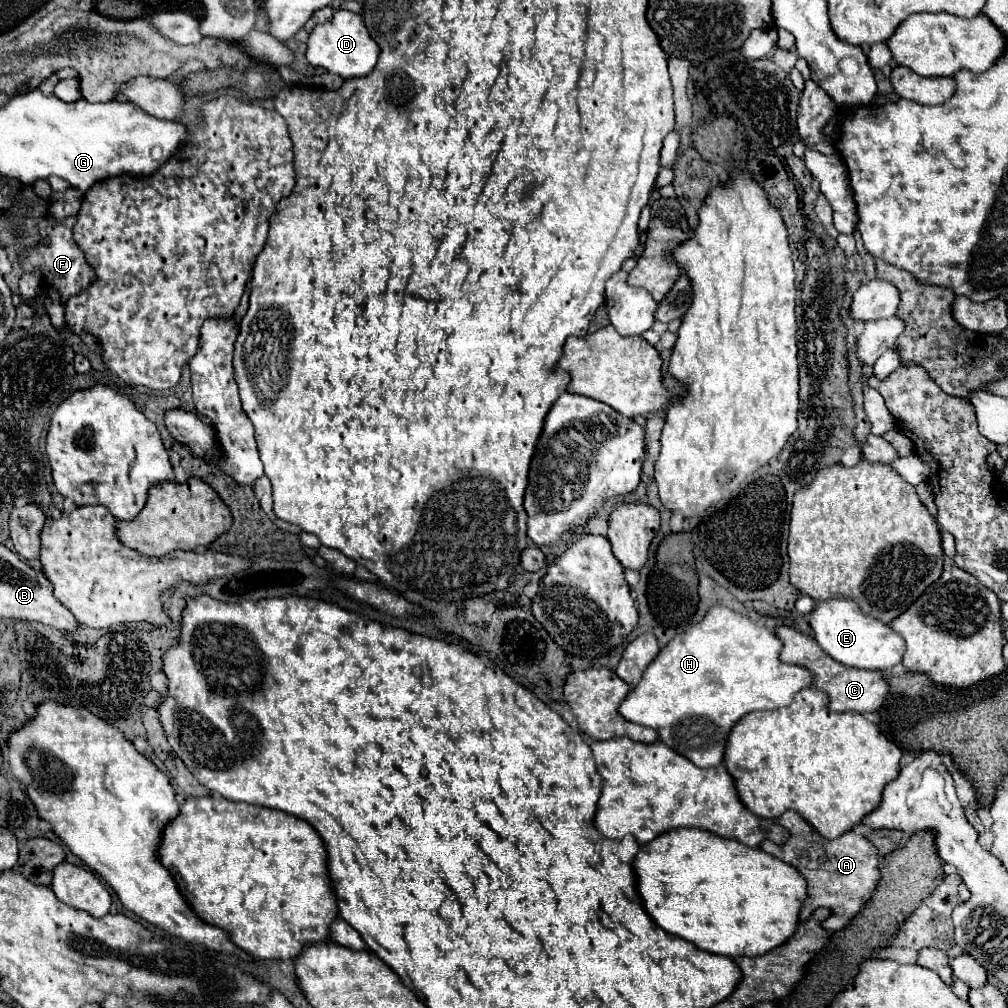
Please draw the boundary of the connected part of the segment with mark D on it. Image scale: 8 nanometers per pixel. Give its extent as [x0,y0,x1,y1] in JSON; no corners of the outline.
[306,10,378,78]

